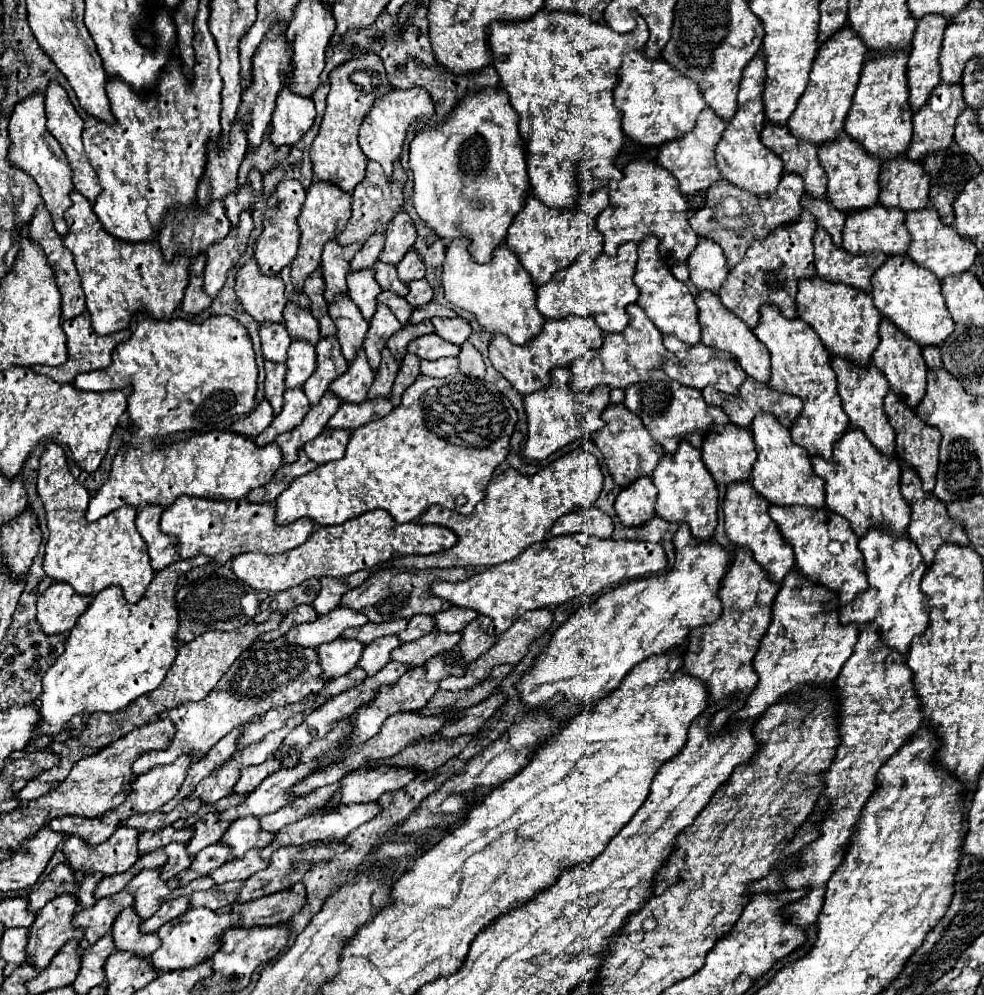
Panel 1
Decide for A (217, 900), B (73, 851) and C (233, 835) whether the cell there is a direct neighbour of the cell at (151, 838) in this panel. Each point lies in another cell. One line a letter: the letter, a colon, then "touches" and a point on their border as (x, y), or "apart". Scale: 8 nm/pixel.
A: apart
B: touches (137, 844)
C: apart

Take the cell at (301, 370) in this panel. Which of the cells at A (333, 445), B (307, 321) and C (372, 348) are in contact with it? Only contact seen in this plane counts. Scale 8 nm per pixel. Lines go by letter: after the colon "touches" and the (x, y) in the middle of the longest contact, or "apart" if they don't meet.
A: apart
B: touches (305, 339)
C: apart

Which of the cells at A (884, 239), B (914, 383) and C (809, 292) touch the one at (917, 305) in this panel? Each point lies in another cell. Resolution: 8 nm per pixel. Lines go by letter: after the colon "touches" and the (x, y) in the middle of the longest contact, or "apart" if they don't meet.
A: touches (897, 256)
B: touches (901, 331)
C: touches (876, 306)

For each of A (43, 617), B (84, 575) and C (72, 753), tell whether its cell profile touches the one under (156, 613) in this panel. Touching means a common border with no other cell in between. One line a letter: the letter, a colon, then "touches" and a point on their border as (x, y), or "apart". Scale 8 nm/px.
A: touches (80, 616)
B: touches (122, 591)
C: touches (142, 695)

